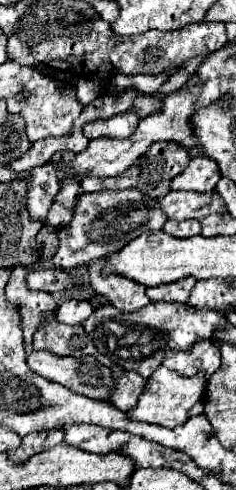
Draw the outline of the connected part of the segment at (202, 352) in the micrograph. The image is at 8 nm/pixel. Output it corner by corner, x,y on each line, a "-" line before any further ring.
208,339
198,341
188,351
166,353
162,365
168,369
174,369
186,377
190,377
198,371
206,371
206,375
210,377
220,367
220,349
214,347
214,343

